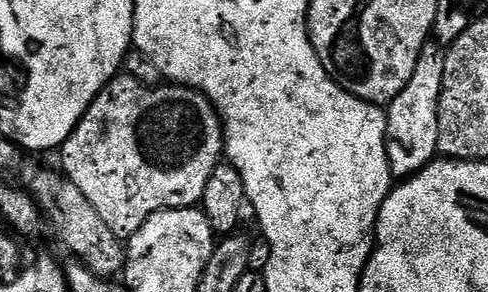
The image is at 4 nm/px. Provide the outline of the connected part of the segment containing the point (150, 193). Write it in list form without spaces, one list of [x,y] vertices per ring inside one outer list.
[[[117,76],[95,97],[95,103],[88,108],[85,116],[77,124],[75,131],[63,143],[61,147],[63,167],[61,167],[61,170],[69,181],[77,184],[77,188],[81,188],[81,192],[85,192],[85,198],[89,200],[89,204],[93,204],[93,208],[97,208],[97,214],[105,220],[105,224],[109,224],[109,228],[114,234],[130,236],[136,234],[145,224],[145,220],[149,220],[149,216],[153,216],[159,210],[195,208],[202,203],[205,196],[205,188],[209,184],[209,178],[213,176],[216,168],[221,165],[221,159],[225,154],[225,131],[223,119],[220,118],[218,110],[215,109],[214,104],[201,91],[192,90],[189,86],[178,84],[146,86],[145,83],[138,82],[135,78],[123,77]]]

